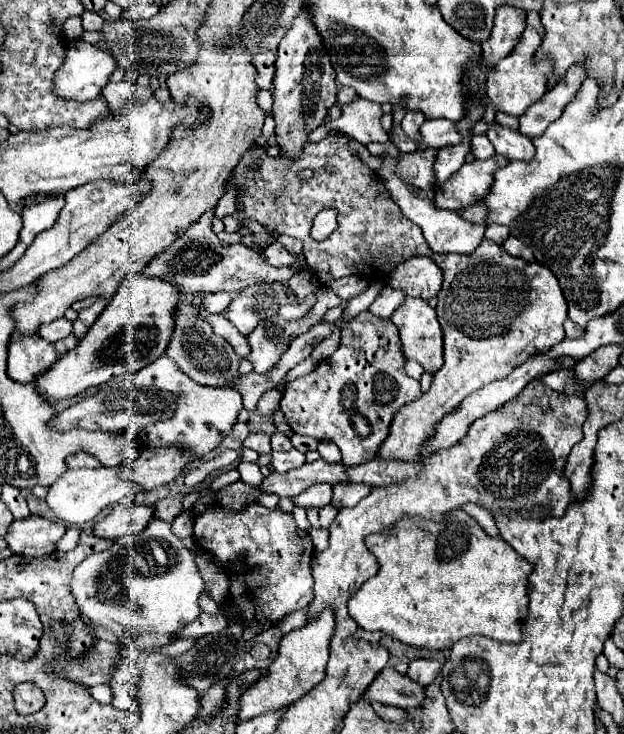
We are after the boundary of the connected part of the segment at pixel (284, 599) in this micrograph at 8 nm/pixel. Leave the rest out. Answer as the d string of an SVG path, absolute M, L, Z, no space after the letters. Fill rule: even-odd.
M216 503L194 517L194 537L216 561L236 563L238 573L230 573L230 599L240 609L246 627L266 631L284 615L304 609L312 601L310 557L314 549L310 535L298 529L292 513L284 513L280 507L268 509L260 503L248 503L240 511Z

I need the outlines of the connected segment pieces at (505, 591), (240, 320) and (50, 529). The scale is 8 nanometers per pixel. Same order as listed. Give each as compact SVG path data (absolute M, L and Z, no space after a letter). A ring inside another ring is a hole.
M456 509L444 517L444 521L400 521L392 529L368 535L366 549L376 555L380 571L376 577L368 579L348 601L348 611L352 619L364 631L382 631L406 645L426 647L426 649L450 649L456 641L468 635L484 635L496 641L520 643L520 617L528 613L528 575L532 565L524 561L510 545L488 535L468 513Z
M256 283L242 289L228 307L228 321L242 333L248 335L254 327L278 311L278 299L284 299L286 291L282 283Z
M32 515L24 521L14 521L4 539L8 541L8 547L18 555L42 557L56 549L56 543L62 539L64 533L66 533L64 523Z

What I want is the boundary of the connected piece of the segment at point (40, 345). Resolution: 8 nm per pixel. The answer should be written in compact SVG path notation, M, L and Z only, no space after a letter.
M14 335L8 347L8 377L24 385L34 385L38 373L44 373L44 369L58 359L60 353L56 353L54 345L42 337Z

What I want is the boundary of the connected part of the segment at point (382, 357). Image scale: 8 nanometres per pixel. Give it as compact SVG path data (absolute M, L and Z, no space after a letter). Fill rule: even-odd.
M366 311L360 313L342 329L340 347L334 355L320 361L312 373L298 377L286 385L282 397L282 411L286 413L288 425L298 435L308 435L318 441L334 441L342 451L344 465L348 467L360 465L364 461L372 461L372 457L376 457L380 449L380 443L390 433L390 423L394 415L406 403L422 395L420 383L406 375L404 363L406 357L400 349L400 337L396 325L392 321L380 321Z

